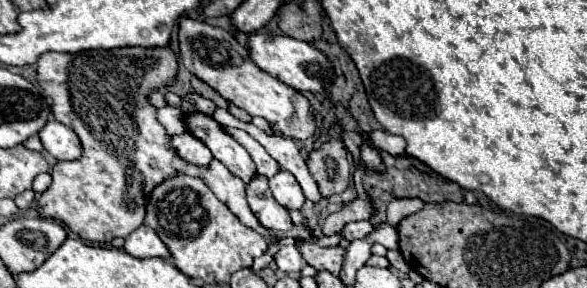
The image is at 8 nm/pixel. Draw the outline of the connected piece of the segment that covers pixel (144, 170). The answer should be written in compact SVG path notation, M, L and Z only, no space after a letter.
M122 47L122 49L110 49L110 51L80 51L80 53L44 53L38 59L38 83L46 91L48 97L52 97L52 113L56 121L70 127L82 143L82 157L76 161L58 161L52 167L52 185L38 197L38 211L46 219L58 219L66 227L70 227L78 237L92 241L92 243L106 243L114 237L126 237L134 229L138 229L144 221L144 211L148 205L148 199L152 191L176 177L178 173L186 173L190 177L202 179L214 195L228 205L228 209L242 219L248 227L258 231L268 241L274 241L274 237L264 229L258 219L252 215L248 203L246 203L246 185L222 163L216 159L208 169L188 165L184 163L176 151L168 145L168 133L164 127L156 121L156 109L146 101L148 93L170 85L176 77L176 55L170 47L164 49L144 49L144 47Z

